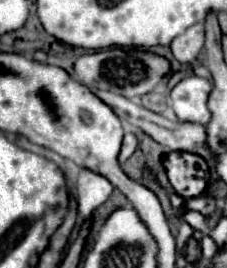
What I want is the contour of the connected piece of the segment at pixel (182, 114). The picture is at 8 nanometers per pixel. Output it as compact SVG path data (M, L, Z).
M191 75L179 81L169 93L169 105L173 107L179 121L205 125L211 119L207 99L211 93L211 83L203 77Z

